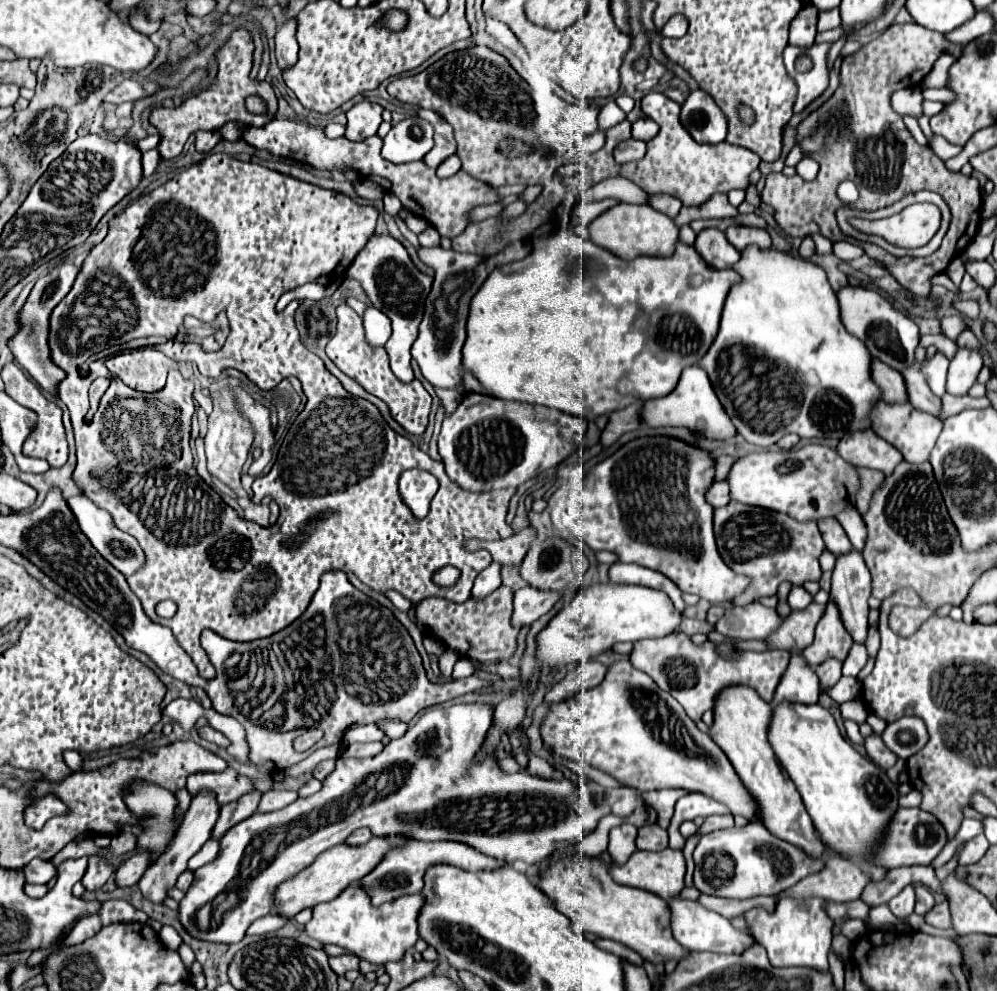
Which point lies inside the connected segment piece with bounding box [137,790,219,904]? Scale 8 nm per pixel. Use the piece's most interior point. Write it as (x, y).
(199, 820)

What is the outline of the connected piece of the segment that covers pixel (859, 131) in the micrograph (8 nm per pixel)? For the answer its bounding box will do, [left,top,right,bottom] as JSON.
[761,24,981,298]

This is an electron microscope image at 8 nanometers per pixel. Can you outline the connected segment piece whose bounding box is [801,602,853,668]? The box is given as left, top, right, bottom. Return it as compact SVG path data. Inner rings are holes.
M829 602L825 616L817 624L813 644L809 648L805 648L805 652L801 652L801 654L809 666L817 668L819 664L823 664L829 658L843 662L847 658L851 646L853 646L853 640L849 640L849 634L845 634L837 606L833 602Z

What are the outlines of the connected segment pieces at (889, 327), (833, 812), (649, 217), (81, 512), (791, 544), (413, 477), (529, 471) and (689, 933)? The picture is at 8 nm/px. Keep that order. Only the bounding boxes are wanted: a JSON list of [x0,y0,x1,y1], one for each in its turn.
[[837,286,919,370],[769,700,899,880],[589,202,679,260],[65,492,145,576],[713,502,825,604],[399,470,437,518],[439,394,585,492],[669,898,753,954]]

